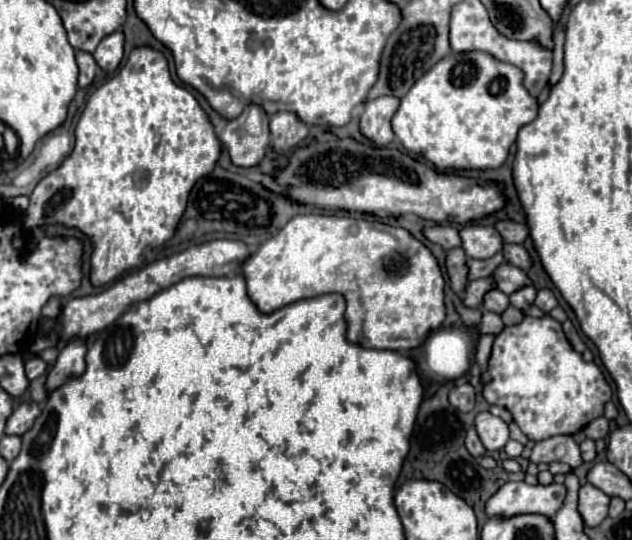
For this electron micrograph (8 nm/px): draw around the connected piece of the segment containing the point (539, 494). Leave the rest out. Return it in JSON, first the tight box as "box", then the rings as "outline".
{"box":[486,482,566,518],"outline":[[[506,482],[486,502],[486,516],[512,518],[516,514],[544,514],[554,518],[562,506],[566,488],[562,484],[530,486],[526,482]]]}

